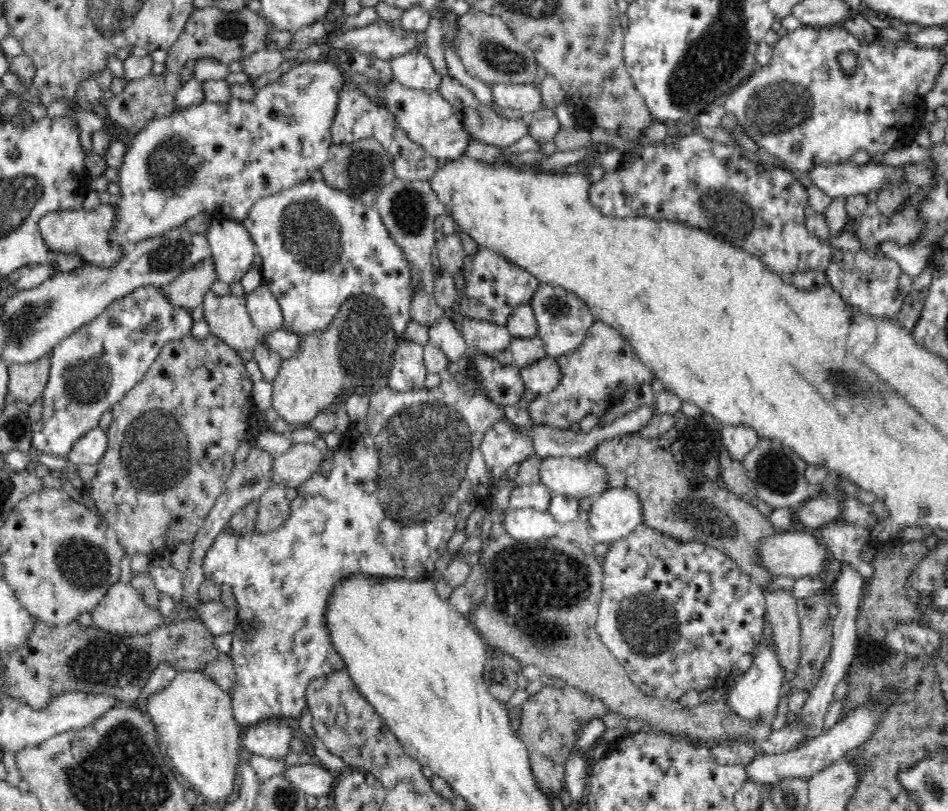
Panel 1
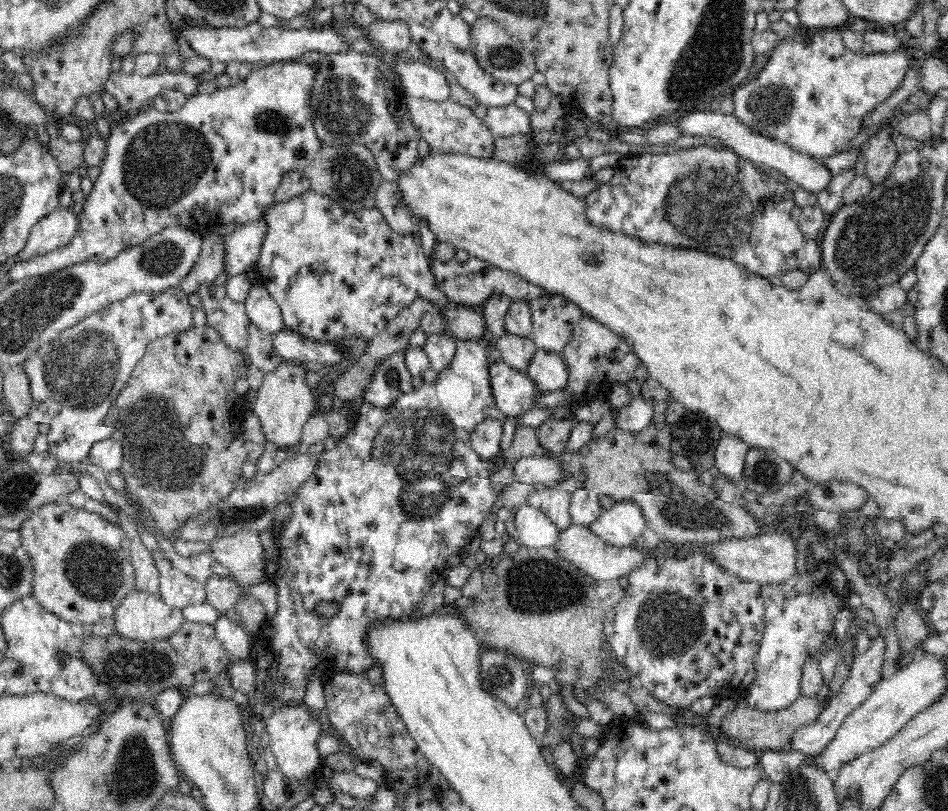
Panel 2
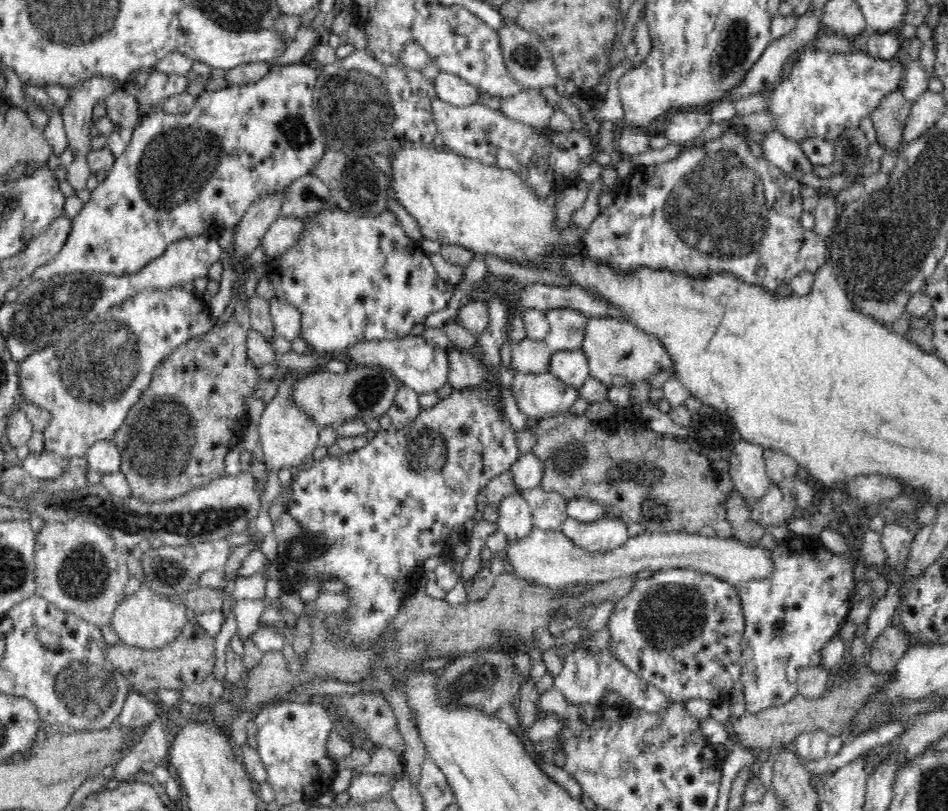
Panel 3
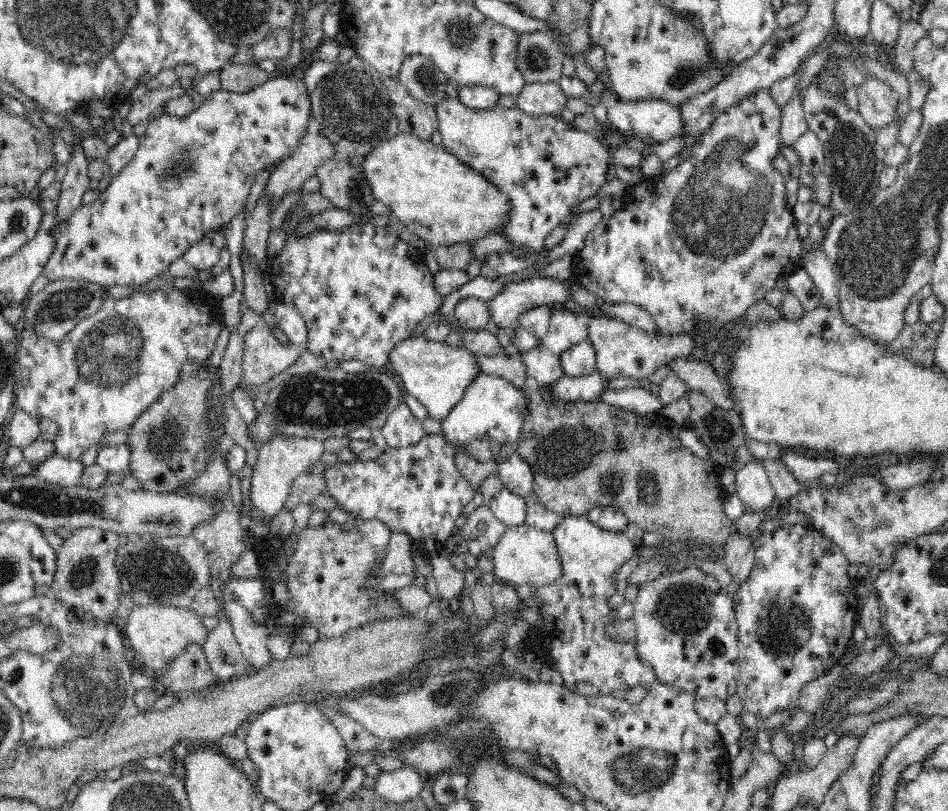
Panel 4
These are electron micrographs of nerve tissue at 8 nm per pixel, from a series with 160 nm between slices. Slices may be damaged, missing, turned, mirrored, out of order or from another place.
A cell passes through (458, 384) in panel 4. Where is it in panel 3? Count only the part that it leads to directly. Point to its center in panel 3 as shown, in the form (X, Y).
(424, 368)

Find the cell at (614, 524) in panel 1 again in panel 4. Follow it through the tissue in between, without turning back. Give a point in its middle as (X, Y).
(574, 613)

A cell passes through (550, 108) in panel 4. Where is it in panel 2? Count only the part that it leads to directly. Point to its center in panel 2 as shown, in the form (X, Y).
(509, 121)

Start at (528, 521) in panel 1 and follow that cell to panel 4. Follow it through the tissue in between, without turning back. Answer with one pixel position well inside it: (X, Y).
(510, 510)

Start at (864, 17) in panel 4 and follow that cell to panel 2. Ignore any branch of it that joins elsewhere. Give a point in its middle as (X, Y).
(820, 10)

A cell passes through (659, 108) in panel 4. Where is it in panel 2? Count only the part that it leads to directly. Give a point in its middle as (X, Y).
(809, 173)

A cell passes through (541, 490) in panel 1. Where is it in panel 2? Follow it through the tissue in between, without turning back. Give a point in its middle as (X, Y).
(557, 506)

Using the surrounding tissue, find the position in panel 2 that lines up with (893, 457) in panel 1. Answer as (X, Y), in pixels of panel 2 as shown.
(882, 456)

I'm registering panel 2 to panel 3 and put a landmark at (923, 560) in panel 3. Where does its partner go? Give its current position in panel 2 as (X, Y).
(934, 561)

